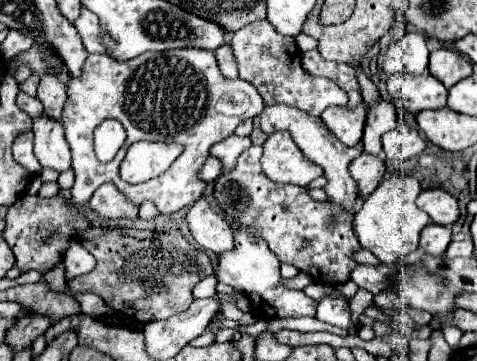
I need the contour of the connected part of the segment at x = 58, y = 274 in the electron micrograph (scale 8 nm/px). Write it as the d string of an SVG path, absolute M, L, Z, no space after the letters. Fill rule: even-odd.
M60 262L58 266L54 266L50 272L46 272L44 274L44 280L48 282L48 284L52 284L56 290L62 290L62 288L66 288L64 284L64 280L66 280L66 274L64 274L64 264Z

